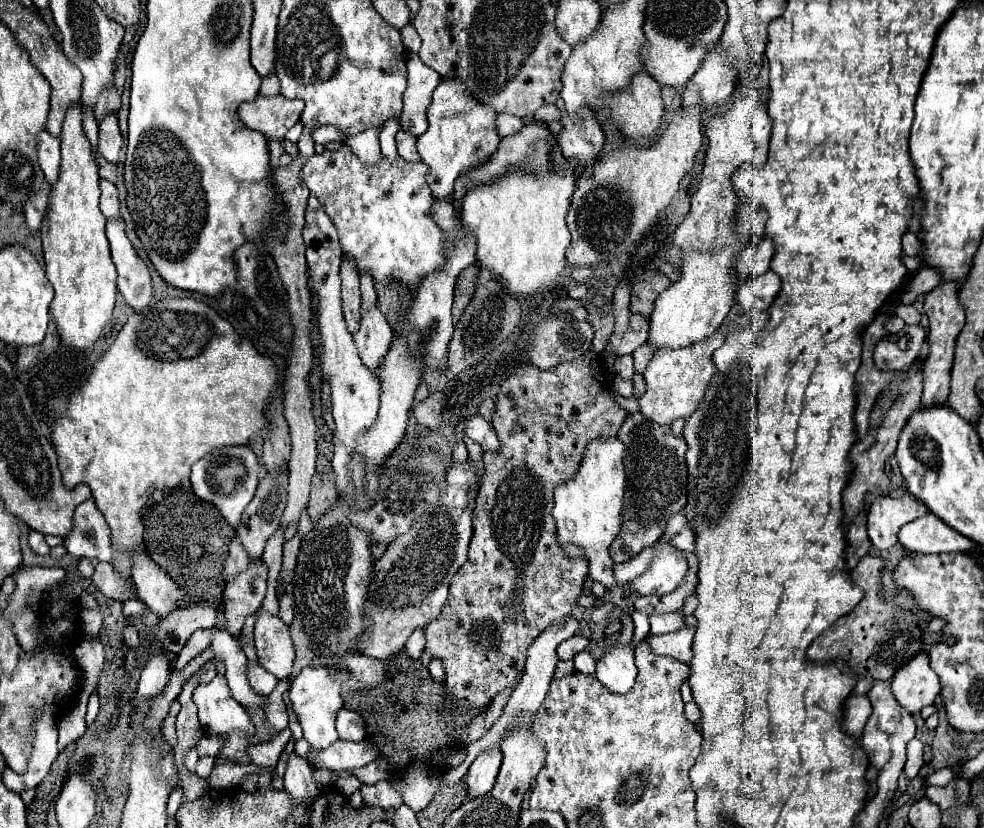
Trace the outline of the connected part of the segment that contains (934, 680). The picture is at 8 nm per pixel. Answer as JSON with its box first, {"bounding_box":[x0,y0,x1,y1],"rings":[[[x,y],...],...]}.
{"bounding_box":[892,652,940,714],"rings":[[[922,652],[904,664],[892,678],[892,692],[902,708],[918,714],[924,706],[932,706],[940,694],[940,680],[928,664],[928,654]]]}

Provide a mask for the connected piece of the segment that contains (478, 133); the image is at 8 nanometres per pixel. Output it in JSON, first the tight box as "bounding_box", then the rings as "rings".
{"bounding_box":[418,78,500,200],"rings":[[[444,78],[438,84],[428,108],[428,130],[418,138],[418,154],[430,166],[428,186],[436,200],[448,200],[454,190],[454,180],[462,172],[468,172],[468,168],[486,162],[494,148],[498,148],[500,136],[494,126],[494,116],[496,112],[466,94],[466,88],[458,80]]]}

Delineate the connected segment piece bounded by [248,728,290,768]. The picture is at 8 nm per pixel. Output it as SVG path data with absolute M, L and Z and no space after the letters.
M284 728L282 732L278 732L272 740L262 742L262 744L252 744L248 746L248 758L252 760L252 764L256 766L264 766L264 768L274 768L282 750L286 748L290 740L290 728Z

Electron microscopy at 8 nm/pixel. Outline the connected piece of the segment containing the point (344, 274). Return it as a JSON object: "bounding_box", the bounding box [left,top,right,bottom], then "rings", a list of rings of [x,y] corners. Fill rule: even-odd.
{"bounding_box":[340,258,360,334],"rings":[[[348,258],[342,260],[340,278],[342,278],[342,312],[350,334],[354,334],[360,324],[360,282],[354,260]]]}

